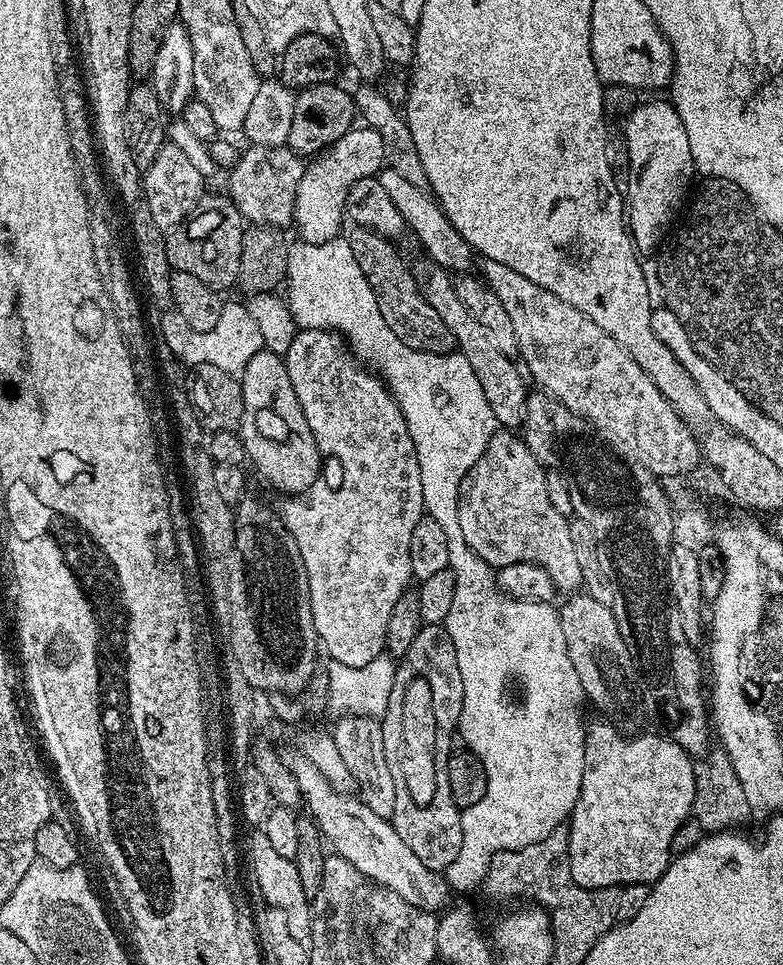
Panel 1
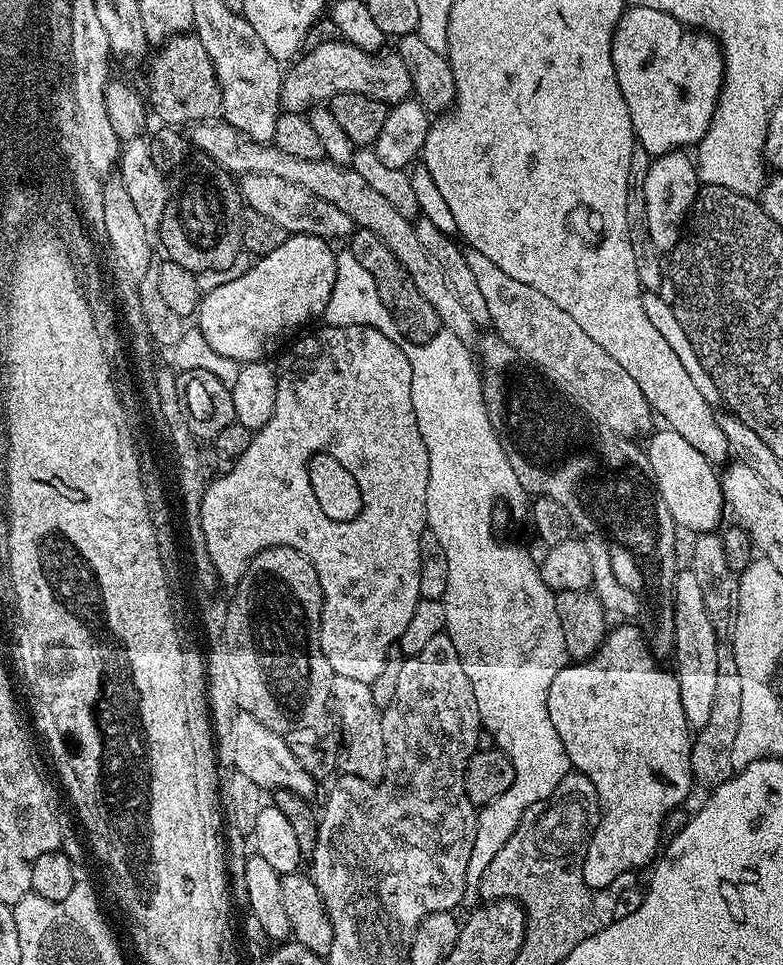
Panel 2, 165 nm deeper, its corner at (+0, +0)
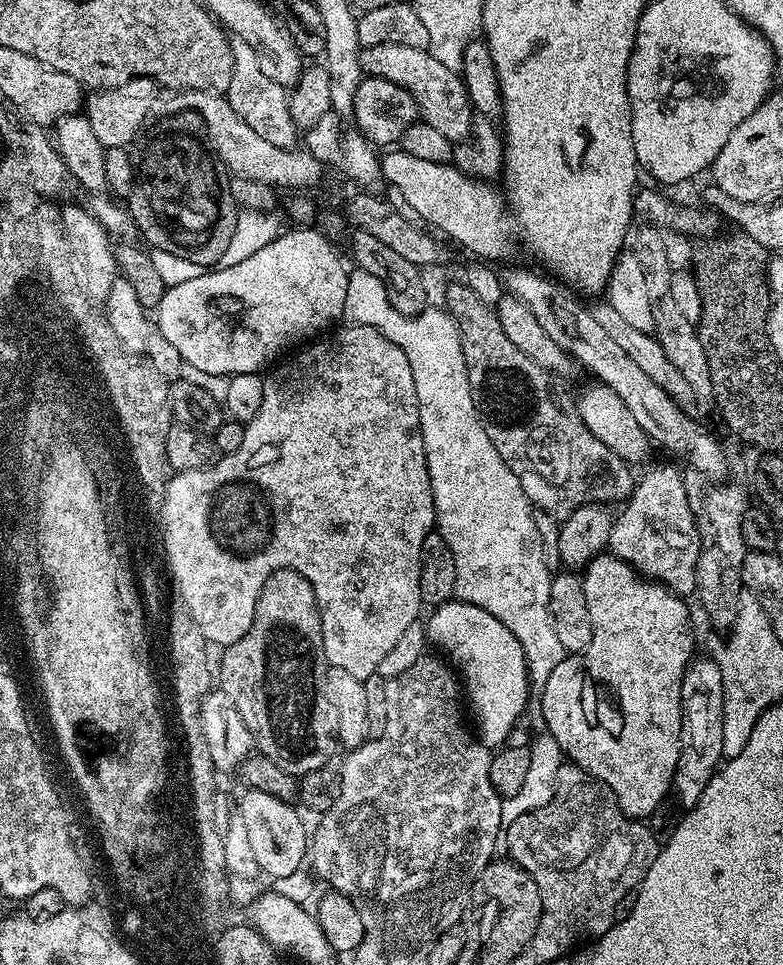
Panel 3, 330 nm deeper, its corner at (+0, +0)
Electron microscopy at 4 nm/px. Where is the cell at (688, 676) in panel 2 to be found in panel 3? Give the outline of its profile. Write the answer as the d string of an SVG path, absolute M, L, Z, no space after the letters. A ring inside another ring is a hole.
M693 659L688 667L684 669L684 677L682 678L682 730L680 731L680 753L678 754L678 766L676 773L672 779L675 799L681 809L687 810L694 807L702 798L702 790L706 790L706 786L710 782L710 778L715 776L721 763L724 751L722 750L722 714L724 713L724 687L722 686L722 670L717 666L715 659L708 660Z

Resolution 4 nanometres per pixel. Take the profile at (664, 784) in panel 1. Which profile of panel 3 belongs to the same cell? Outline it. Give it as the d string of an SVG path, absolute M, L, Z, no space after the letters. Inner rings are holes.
M611 554L595 556L588 563L588 567L583 569L582 579L586 602L590 606L590 626L592 627L590 646L586 646L584 652L565 655L564 660L558 662L554 674L546 678L546 686L539 693L540 712L544 715L543 727L556 739L561 753L571 763L586 770L591 776L598 777L603 784L610 786L610 790L614 790L614 798L618 798L618 806L626 815L633 818L648 818L659 804L669 799L673 791L672 779L678 766L680 731L682 730L682 678L684 669L688 667L694 656L692 653L692 616L688 613L687 606L684 605L687 603L676 593L665 588L663 584L657 584L656 581L641 576L636 569L626 562L617 560Z

